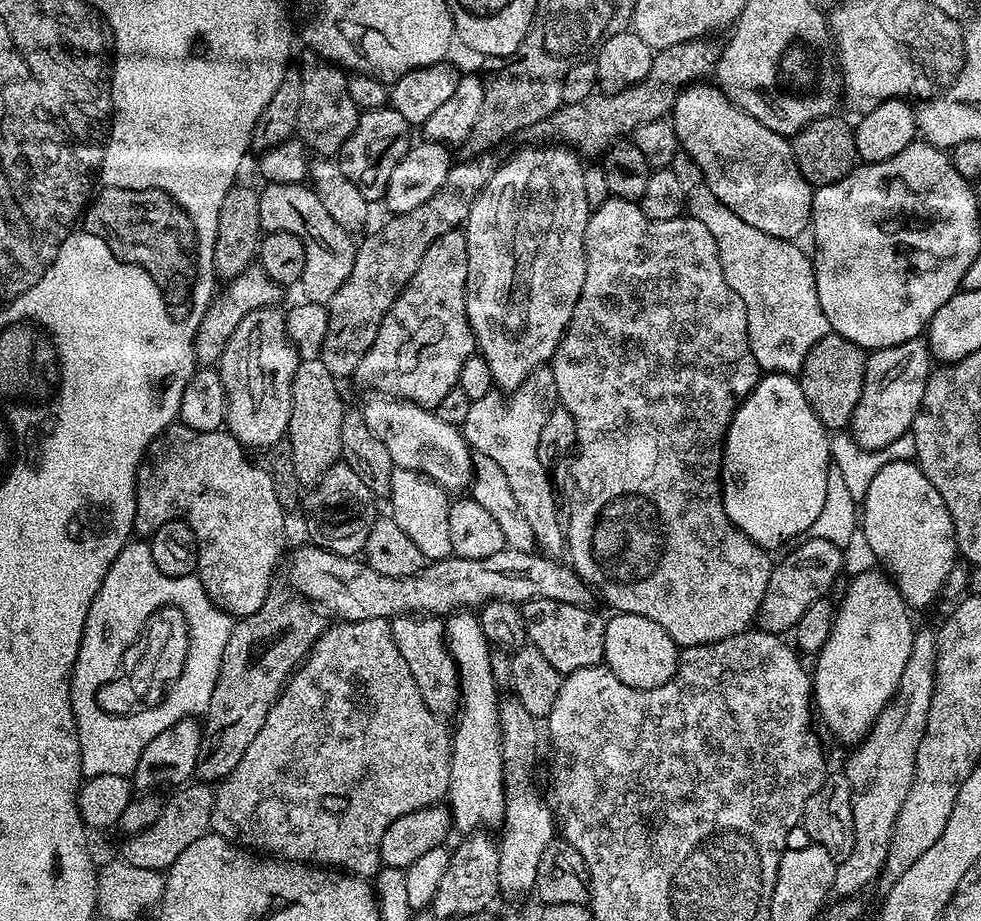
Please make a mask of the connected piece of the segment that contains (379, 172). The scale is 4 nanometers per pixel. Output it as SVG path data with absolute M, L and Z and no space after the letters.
M385 106L378 110L360 113L358 126L354 126L354 134L346 138L338 153L338 163L342 174L362 190L364 197L370 202L381 199L390 182L390 174L394 174L394 166L407 154L410 147L408 140L410 126L398 110Z

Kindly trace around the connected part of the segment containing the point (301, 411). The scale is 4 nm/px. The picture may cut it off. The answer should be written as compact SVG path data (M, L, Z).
M301 360L298 370L294 374L292 383L292 413L288 423L286 438L290 442L290 450L294 454L294 474L302 486L317 484L340 460L340 447L342 446L342 418L346 411L344 400L340 397L340 388L337 377L326 370L326 366L319 360Z

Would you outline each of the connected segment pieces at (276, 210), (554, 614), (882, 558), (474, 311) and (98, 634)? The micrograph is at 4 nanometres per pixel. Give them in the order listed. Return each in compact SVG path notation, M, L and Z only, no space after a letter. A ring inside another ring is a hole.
M265 183L259 189L260 193L260 226L265 233L285 232L302 238L302 246L306 246L306 270L302 281L302 294L304 300L312 300L315 304L327 305L329 298L336 293L338 286L350 278L350 270L354 270L354 258L356 257L357 241L353 233L342 230L334 218L330 218L326 206L318 202L318 194L307 183L296 184L271 184Z
M550 598L528 600L520 608L520 617L524 619L524 634L527 643L534 645L550 661L550 666L554 666L554 670L558 670L562 674L600 664L604 659L606 620L603 615L600 617L598 613L592 611L591 607L572 606L570 602L554 602Z
M911 459L890 461L878 470L862 501L862 536L863 532L863 543L873 550L879 567L904 595L909 609L928 608L936 599L941 599L944 584L950 578L950 570L958 563L956 524L950 518L946 502L942 502L942 494L934 490L930 478L922 474L919 464Z
M538 144L535 146L526 146L528 148L516 153L510 157L508 162L504 161L497 167L494 178L490 178L490 182L486 182L486 186L478 194L478 198L474 202L474 206L470 206L470 214L468 215L468 223L463 225L462 231L466 238L466 254L468 255L468 269L466 270L466 314L468 315L468 325L472 327L472 333L476 339L476 347L479 355L483 356L488 372L492 375L492 384L500 390L511 390L517 388L522 381L528 377L535 368L547 365L551 361L552 356L556 353L558 342L564 337L566 326L570 322L570 318L574 314L574 306L578 302L578 294L582 294L582 282L586 278L586 258L584 257L584 235L586 234L586 222L590 215L590 209L586 202L586 190L582 186L582 174L585 165L582 163L581 157L577 155L573 149L567 146L559 146L556 144Z
M136 543L140 544L125 544L118 558L114 558L110 570L106 570L106 578L94 602L90 602L90 614L86 614L78 656L72 664L70 706L74 710L74 722L78 730L80 770L85 777L131 777L138 766L138 758L142 758L142 750L146 750L149 742L158 738L162 730L174 726L174 722L179 720L207 713L210 694L214 690L214 682L218 682L218 670L222 666L222 650L226 650L226 642L232 633L233 617L213 604L199 575L162 574L162 570L154 566L151 543ZM168 605L180 608L188 623L188 653L180 676L173 681L159 703L124 716L104 713L95 702L96 691L115 679L123 655L139 638L148 616L157 608Z

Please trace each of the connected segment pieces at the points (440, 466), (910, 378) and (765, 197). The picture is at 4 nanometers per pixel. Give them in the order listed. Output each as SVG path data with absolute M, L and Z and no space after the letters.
M372 394L362 405L366 426L374 433L374 438L382 441L390 453L393 465L406 470L424 472L431 480L445 490L467 489L472 483L474 452L464 441L460 428L442 422L431 408L424 408L391 394Z
M919 339L869 351L867 358L862 398L852 415L850 435L861 448L873 450L890 446L895 439L911 433L926 382L934 371L934 357L927 343Z
M697 82L681 90L672 107L670 119L674 130L678 134L678 142L680 143L683 155L688 155L697 164L695 167L698 169L704 183L708 185L708 189L714 194L714 198L718 198L718 202L722 202L730 210L734 210L734 214L738 214L738 218L742 218L742 222L756 227L757 230L762 230L765 234L774 234L774 238L782 238L783 240L790 241L795 241L797 238L800 238L796 236L802 235L803 232L805 235L809 231L812 223L812 193L814 188L813 185L806 182L806 178L799 172L798 163L795 162L794 154L792 153L792 145L785 137L780 136L777 132L770 130L766 126L762 126L762 122L758 122L750 114L746 114L734 102L730 102L728 95L712 82Z

